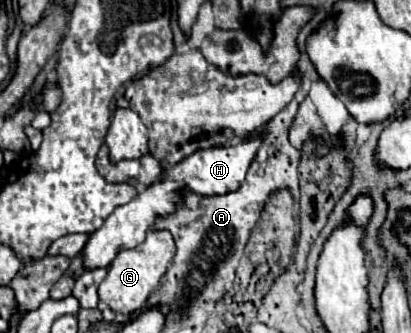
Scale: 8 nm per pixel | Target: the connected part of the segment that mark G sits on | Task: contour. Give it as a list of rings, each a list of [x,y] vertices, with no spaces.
[[[149,230],[143,244],[131,250],[121,250],[111,262],[105,280],[99,286],[99,298],[113,310],[121,314],[137,312],[145,306],[151,292],[159,286],[161,276],[167,272],[175,256],[175,244],[167,230]]]

